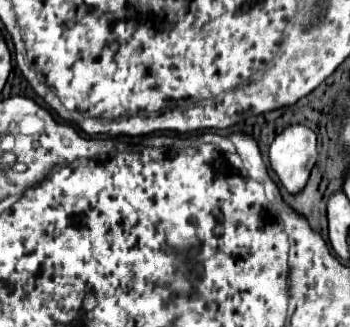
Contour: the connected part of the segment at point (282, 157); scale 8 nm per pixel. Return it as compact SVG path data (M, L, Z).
M291 125L275 137L269 149L273 171L291 195L299 195L317 161L315 133L303 125Z

